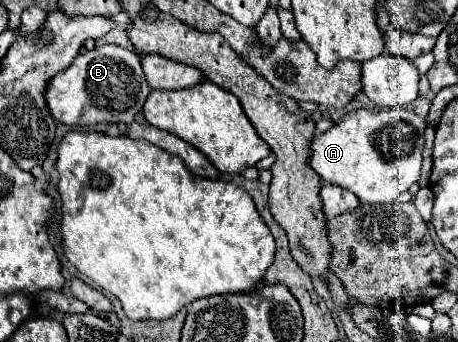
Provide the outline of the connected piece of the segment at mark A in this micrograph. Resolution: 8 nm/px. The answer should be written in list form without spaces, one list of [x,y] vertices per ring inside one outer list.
[[[406,107],[356,109],[354,113],[346,113],[344,119],[336,123],[330,131],[316,135],[312,139],[310,167],[318,173],[322,183],[334,183],[354,193],[364,203],[394,203],[420,177],[424,127],[426,127],[426,121],[414,115],[412,111],[408,111]]]

